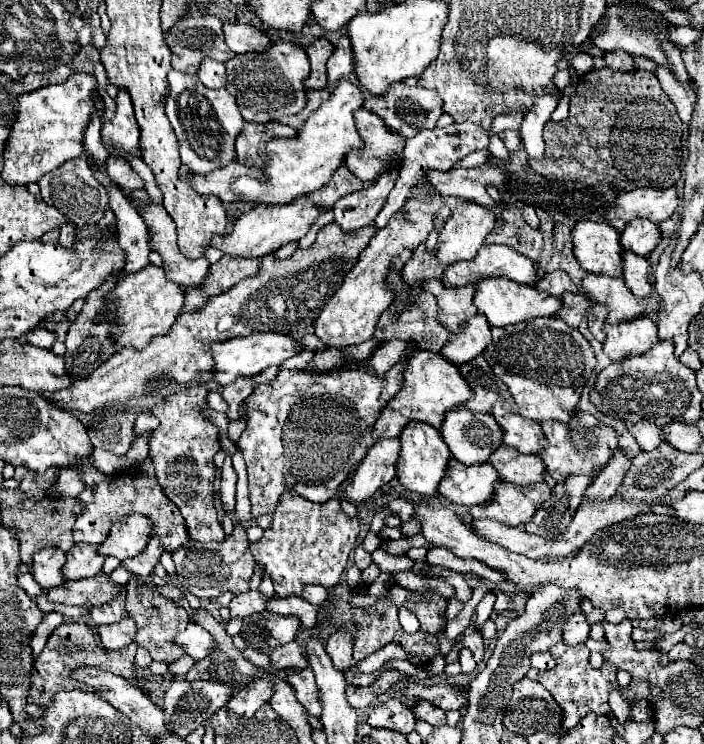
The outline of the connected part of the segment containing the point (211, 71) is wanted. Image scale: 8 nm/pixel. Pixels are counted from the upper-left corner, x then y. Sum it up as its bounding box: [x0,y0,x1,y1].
[198,61,226,89]

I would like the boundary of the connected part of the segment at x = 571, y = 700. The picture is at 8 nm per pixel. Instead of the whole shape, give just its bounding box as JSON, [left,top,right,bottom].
[538,641,650,727]

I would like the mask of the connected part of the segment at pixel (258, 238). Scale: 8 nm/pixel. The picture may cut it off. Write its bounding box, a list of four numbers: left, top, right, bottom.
[210,197,318,257]

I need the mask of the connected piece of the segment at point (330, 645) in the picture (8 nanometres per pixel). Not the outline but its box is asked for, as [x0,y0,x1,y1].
[326,631,352,671]

